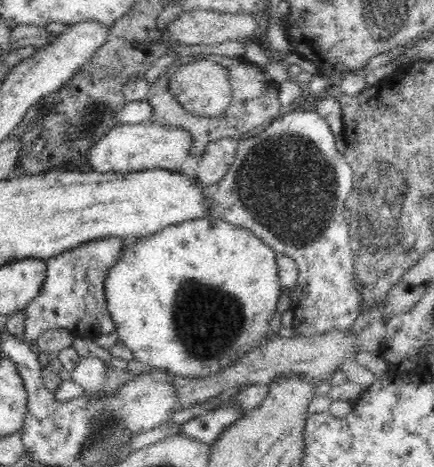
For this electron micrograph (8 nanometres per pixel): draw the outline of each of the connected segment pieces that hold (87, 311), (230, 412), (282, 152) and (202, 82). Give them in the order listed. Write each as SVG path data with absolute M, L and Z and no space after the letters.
M104 237L80 244L49 258L46 262L46 280L40 294L25 308L26 324L23 340L29 345L36 342L40 334L50 329L66 328L81 339L98 338L116 331L114 319L108 311L104 280L108 270L118 262L123 248L130 238Z
M222 405L188 420L186 424L182 425L178 435L212 444L230 424L234 424L236 420L241 420L244 414L245 411L236 406Z
M297 106L280 113L256 133L239 139L228 172L214 189L207 192L208 216L247 228L277 254L296 261L298 282L289 294L295 335L309 337L330 330L346 332L361 314L362 300L355 284L355 256L351 249L349 221L344 217L353 184L352 167L336 149L336 135L328 122L316 110L308 111Z
M188 59L170 77L169 91L178 103L184 104L184 108L194 115L201 117L220 116L231 106L230 69L226 69L220 63L214 63L200 59Z

